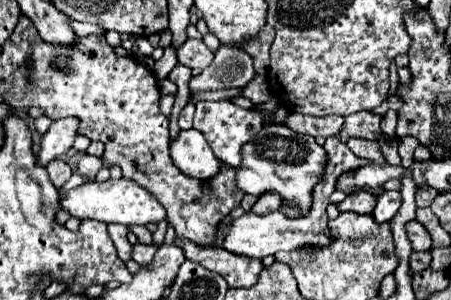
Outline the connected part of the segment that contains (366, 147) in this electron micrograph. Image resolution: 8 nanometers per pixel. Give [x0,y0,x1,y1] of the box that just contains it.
[346,138,386,166]

